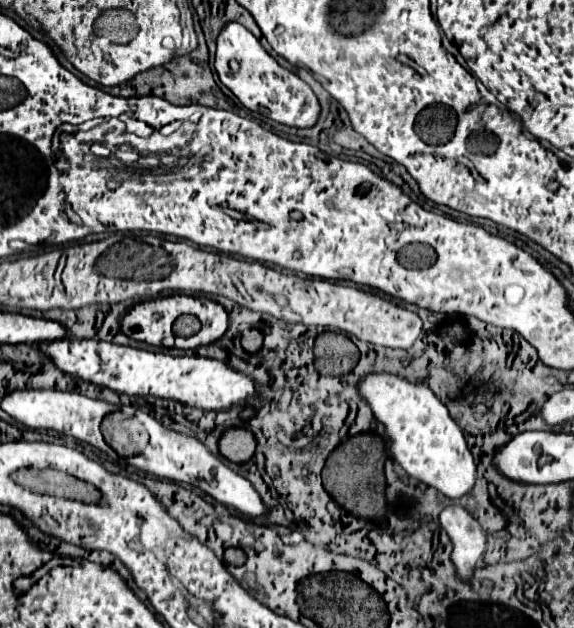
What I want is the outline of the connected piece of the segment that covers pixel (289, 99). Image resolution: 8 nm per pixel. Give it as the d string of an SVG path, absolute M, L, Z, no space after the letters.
M227 22L221 28L217 36L215 70L219 74L219 80L239 98L245 108L261 112L279 124L309 128L319 118L321 108L313 90L297 74L279 66L277 60L265 52L259 40L239 22Z

